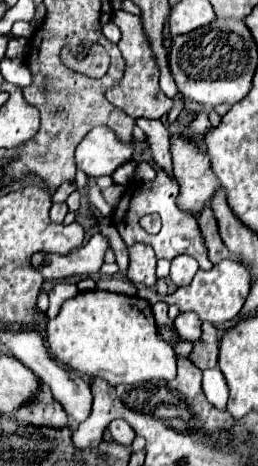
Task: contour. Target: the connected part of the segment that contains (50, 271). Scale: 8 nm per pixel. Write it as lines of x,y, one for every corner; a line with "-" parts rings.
94,234
86,246
72,250
66,256
50,254
50,252
36,252
30,258
30,266
34,266
34,270
38,270
42,278
50,282
76,276
76,274
88,276
100,270
106,248
108,248
106,236

